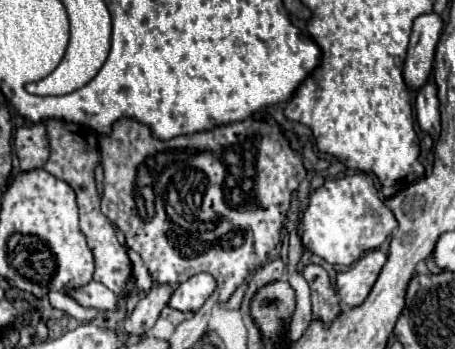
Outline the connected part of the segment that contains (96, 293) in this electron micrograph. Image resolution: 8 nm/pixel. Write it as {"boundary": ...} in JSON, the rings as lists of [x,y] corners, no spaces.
{"boundary":[[[90,281],[80,291],[72,291],[72,297],[80,305],[94,307],[98,311],[116,311],[118,309],[118,295],[98,281]]]}

